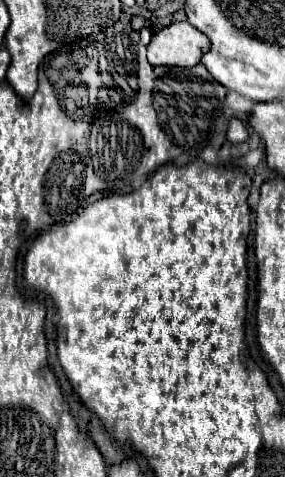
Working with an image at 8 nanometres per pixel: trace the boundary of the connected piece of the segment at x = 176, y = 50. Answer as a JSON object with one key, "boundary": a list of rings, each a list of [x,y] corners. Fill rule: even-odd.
{"boundary":[[[173,22],[151,38],[147,58],[151,66],[191,68],[209,50],[209,38],[189,22]]]}

